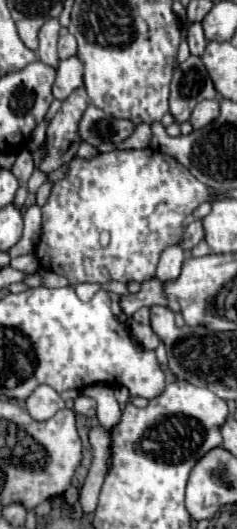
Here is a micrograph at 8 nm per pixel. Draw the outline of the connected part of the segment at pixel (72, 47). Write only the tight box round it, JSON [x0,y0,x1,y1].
[59,27,77,59]

